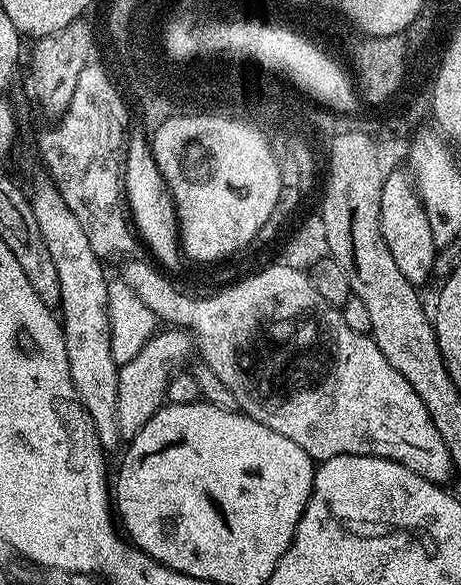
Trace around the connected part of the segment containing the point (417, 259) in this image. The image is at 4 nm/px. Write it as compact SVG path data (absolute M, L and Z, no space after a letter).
M406 169L395 170L386 175L381 188L381 232L397 268L416 288L422 287L435 274L437 247L433 240L433 228L429 228L429 218L425 216L423 201L415 190L415 180Z

